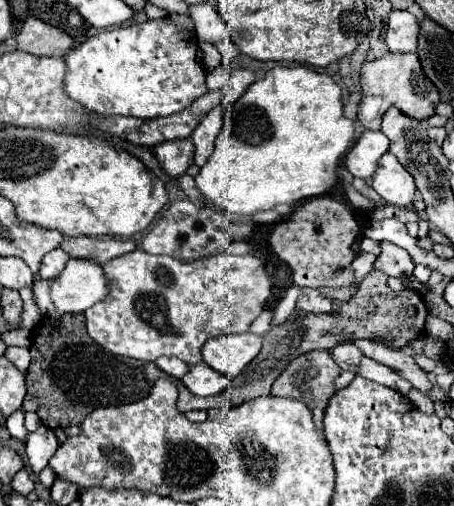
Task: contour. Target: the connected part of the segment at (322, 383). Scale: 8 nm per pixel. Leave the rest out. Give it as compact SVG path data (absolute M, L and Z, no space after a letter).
M313 350L311 358L295 358L285 370L283 374L273 382L273 396L287 396L287 398L299 398L303 402L311 404L315 422L319 426L319 422L323 420L325 408L329 398L333 396L333 380L337 378L337 374L341 372L341 368L337 366L337 362L333 360L331 352L327 350Z

